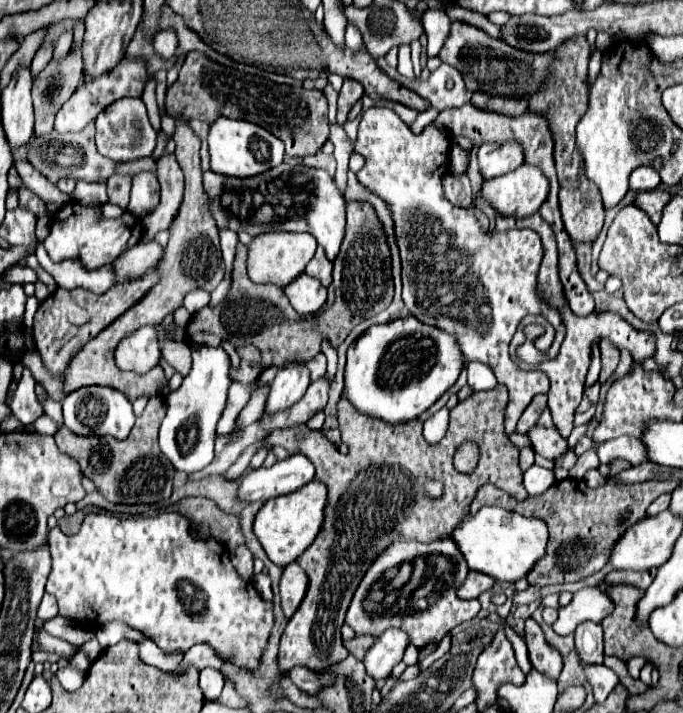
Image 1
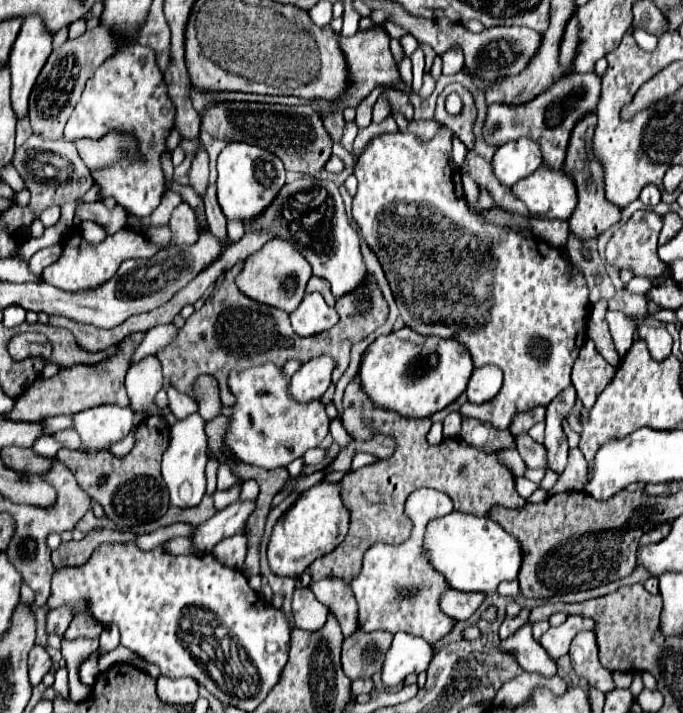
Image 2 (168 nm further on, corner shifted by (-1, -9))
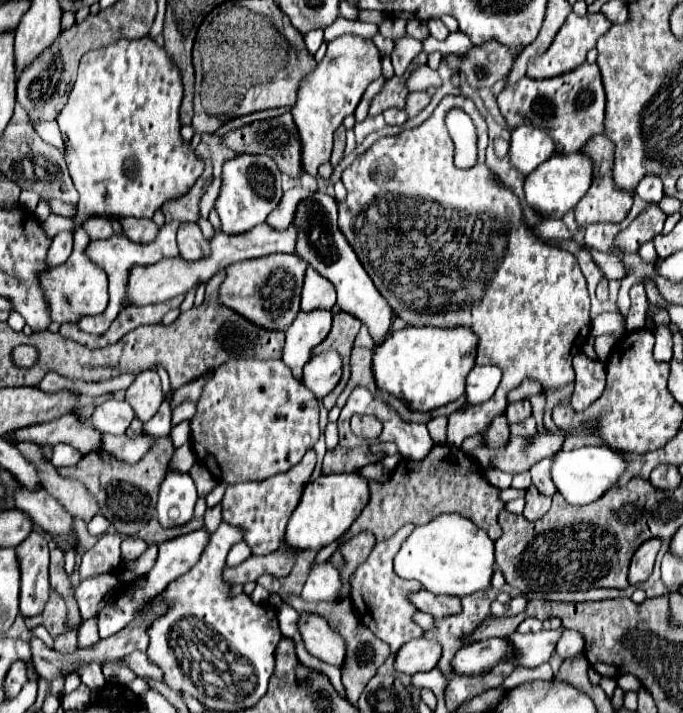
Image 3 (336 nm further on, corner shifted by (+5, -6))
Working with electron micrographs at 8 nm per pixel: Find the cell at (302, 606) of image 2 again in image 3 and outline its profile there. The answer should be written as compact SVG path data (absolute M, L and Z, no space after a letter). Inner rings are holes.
M301 615L301 637L313 657L341 669L345 663L345 639L323 619L317 615Z

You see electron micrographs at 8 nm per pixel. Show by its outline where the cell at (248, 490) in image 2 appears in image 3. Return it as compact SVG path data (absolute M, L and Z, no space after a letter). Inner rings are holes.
M311 449L301 459L301 463L297 463L285 473L273 475L261 483L237 483L227 487L225 497L221 501L221 513L223 513L221 521L243 531L243 541L251 547L253 555L269 555L281 547L281 543L285 541L287 521L301 499L303 487L309 483L315 463L317 463L317 455Z

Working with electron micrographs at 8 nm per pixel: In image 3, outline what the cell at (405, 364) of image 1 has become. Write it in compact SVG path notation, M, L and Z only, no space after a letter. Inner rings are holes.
M407 327L403 331L393 331L393 335L389 335L387 341L375 349L375 381L383 391L405 401L409 409L433 411L465 393L465 379L475 367L477 343L479 337L467 327Z

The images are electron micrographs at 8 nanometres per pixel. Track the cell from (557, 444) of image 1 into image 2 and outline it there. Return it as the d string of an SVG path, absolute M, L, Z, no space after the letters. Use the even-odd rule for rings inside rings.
M521 434L515 440L517 440L517 450L525 460L527 468L543 468L543 470L547 468L547 450L543 444L535 442L529 434Z

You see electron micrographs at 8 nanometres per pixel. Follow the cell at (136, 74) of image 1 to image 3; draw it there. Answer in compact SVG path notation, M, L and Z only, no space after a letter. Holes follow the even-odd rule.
M149 35L137 41L121 39L103 49L83 55L79 77L67 97L65 107L57 117L65 141L63 157L73 185L81 197L77 205L77 219L73 219L75 225L81 225L91 215L151 219L153 213L167 201L183 197L195 185L205 169L205 163L189 147L189 143L183 143L181 139L181 101L181 71L167 55L167 51L159 47ZM103 171L107 171L107 181L101 179Z

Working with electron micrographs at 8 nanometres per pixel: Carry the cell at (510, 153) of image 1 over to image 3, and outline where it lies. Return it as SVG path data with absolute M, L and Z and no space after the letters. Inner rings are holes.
M521 125L513 131L509 157L511 165L523 175L529 175L533 169L537 169L537 165L547 161L553 153L555 153L555 143L549 137L549 133L533 125Z

